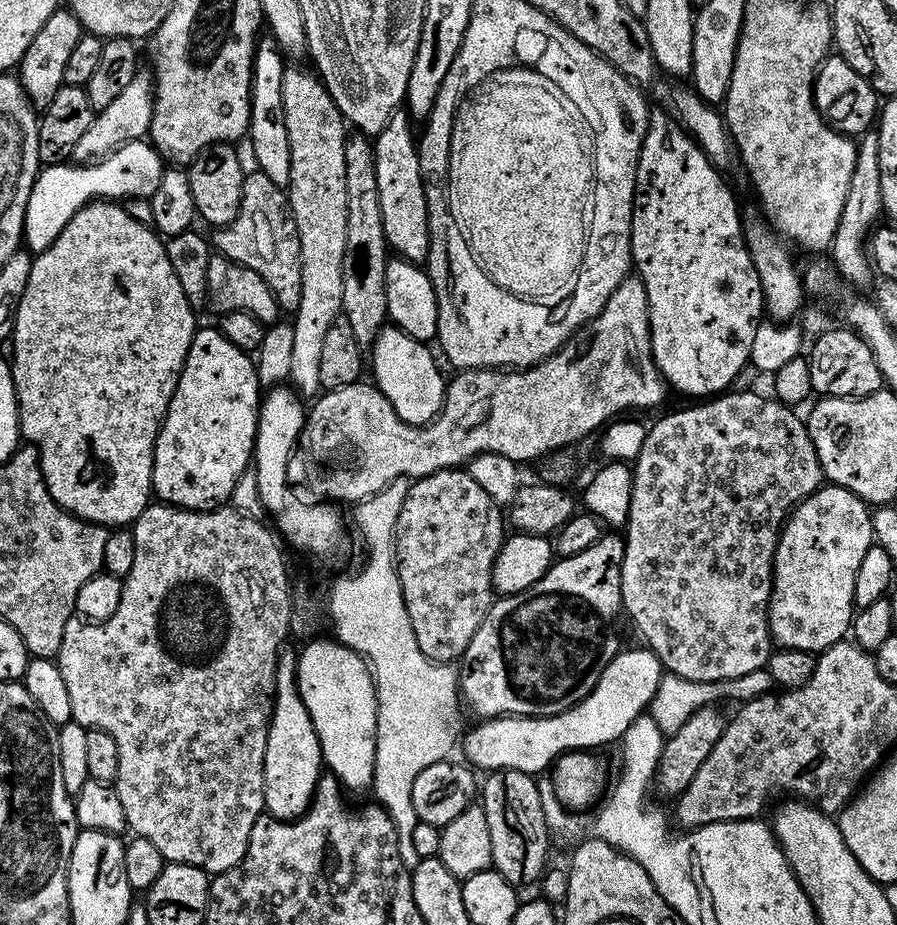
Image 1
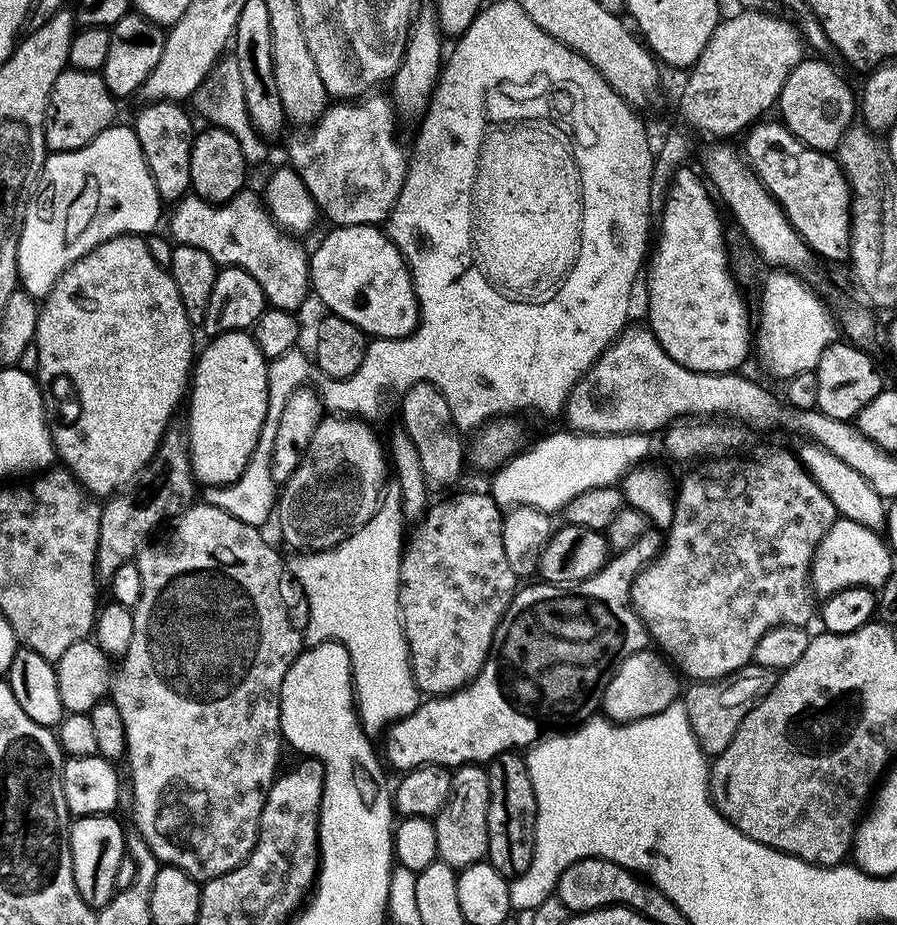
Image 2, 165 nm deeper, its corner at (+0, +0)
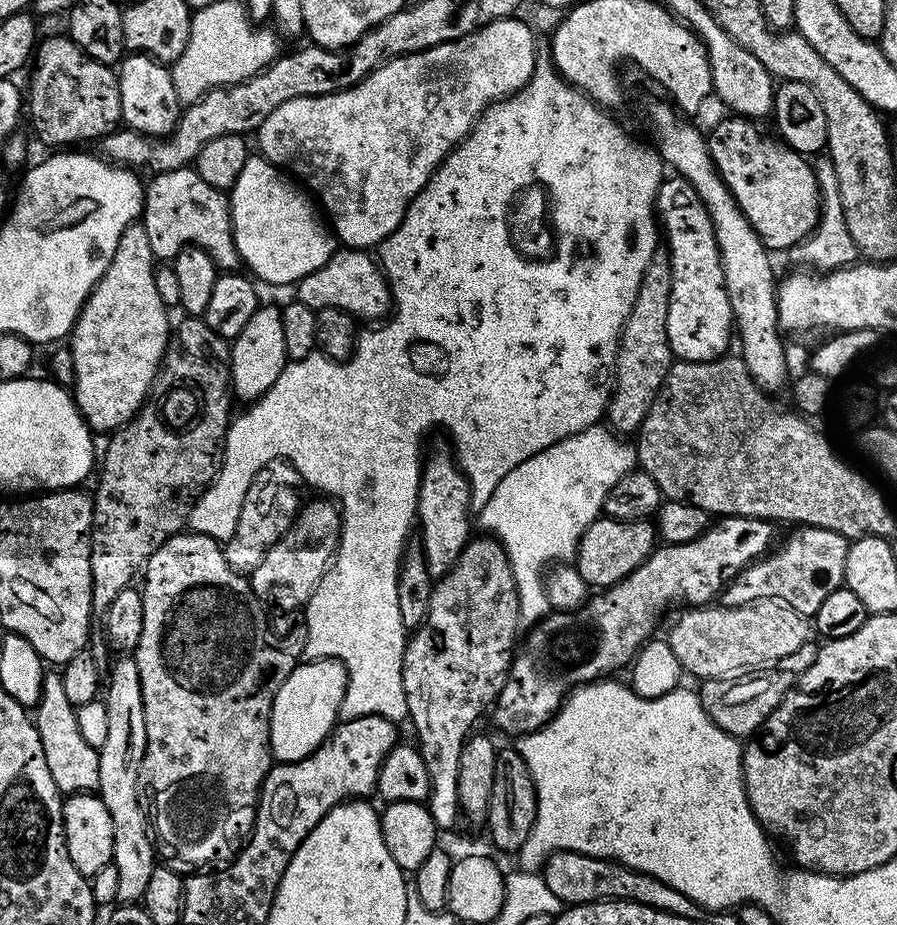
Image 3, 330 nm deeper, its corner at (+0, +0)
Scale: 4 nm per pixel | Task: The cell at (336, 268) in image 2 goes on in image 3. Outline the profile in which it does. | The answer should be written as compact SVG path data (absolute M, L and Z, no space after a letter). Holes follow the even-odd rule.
M341 247L333 252L326 266L318 266L318 270L306 274L306 278L298 281L294 288L295 299L317 310L341 308L360 322L376 322L387 317L394 304L392 289L388 287L388 280L384 277L379 263L368 256L371 255L359 248Z

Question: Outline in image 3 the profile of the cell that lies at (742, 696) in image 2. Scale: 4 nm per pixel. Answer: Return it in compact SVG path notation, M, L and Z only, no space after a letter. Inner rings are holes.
M809 642L794 650L794 654L786 654L786 658L759 674L727 680L705 680L699 685L701 688L698 688L700 707L706 710L708 717L726 734L737 738L751 737L763 729L766 718L770 718L784 695L794 687L796 679L806 670L810 670L816 660L817 651L817 645Z

